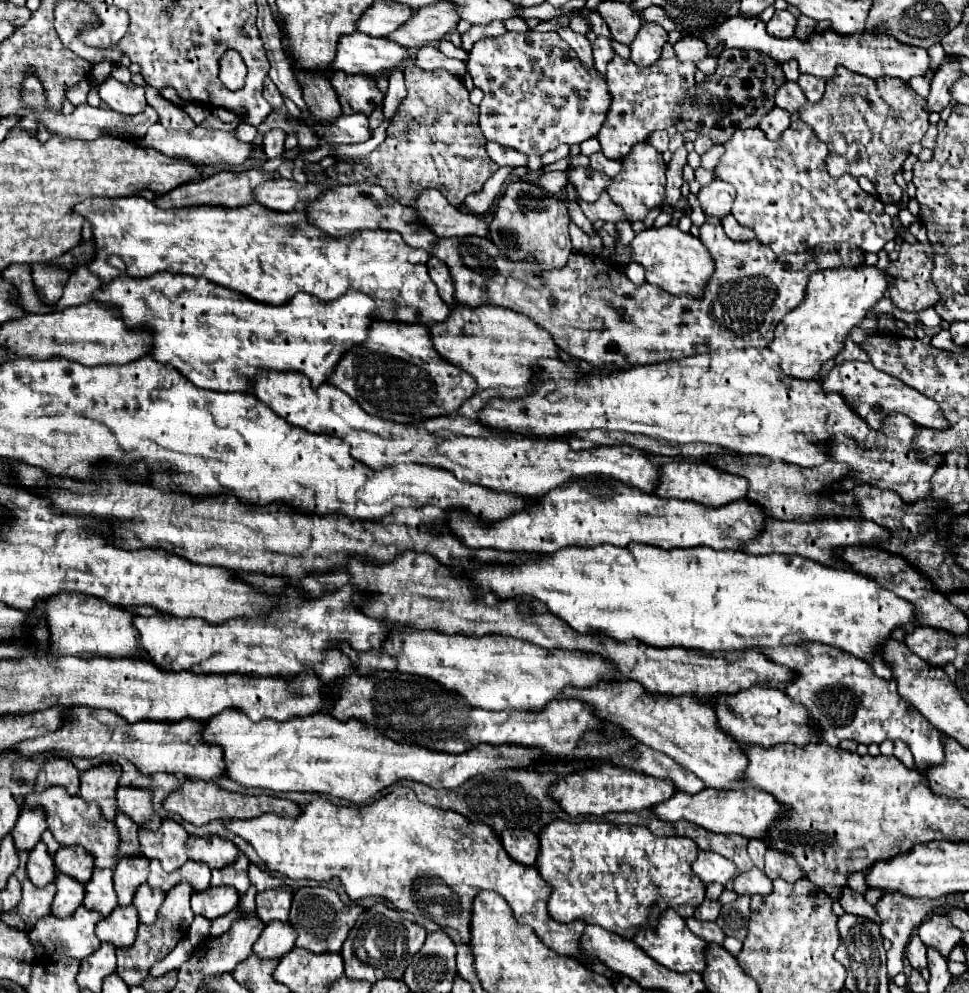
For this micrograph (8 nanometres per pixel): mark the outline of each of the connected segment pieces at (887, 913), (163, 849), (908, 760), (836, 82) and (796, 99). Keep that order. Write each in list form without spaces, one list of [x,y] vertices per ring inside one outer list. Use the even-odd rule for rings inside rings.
[[[890,894],[882,896],[876,902],[876,912],[882,920],[880,932],[884,938],[892,942],[892,950],[888,952],[888,976],[896,976],[902,972],[902,956],[906,940],[914,934],[916,926],[922,924],[922,920],[936,908],[940,908],[946,902],[942,900],[922,900],[922,898],[908,898],[902,894]]]
[[[164,820],[158,832],[140,830],[140,846],[146,858],[158,858],[166,872],[174,872],[188,862],[188,832],[174,820]]]
[[[900,740],[894,742],[894,756],[908,768],[914,768],[914,758],[912,758],[912,752],[906,748],[906,744],[902,744]]]
[[[838,68],[838,76],[826,82],[822,100],[814,104],[808,102],[800,112],[800,120],[828,146],[830,176],[866,176],[878,184],[876,194],[882,202],[896,204],[902,198],[902,190],[894,182],[894,172],[898,172],[908,158],[910,144],[920,142],[930,126],[924,104],[926,100],[902,80],[872,80],[846,68]]]
[[[784,82],[784,84],[778,88],[778,92],[776,92],[776,96],[774,96],[774,102],[776,102],[776,106],[780,106],[780,108],[784,108],[786,112],[794,114],[794,112],[798,112],[808,100],[806,100],[806,96],[802,94],[802,90],[800,90],[800,86],[798,86],[796,82]]]

